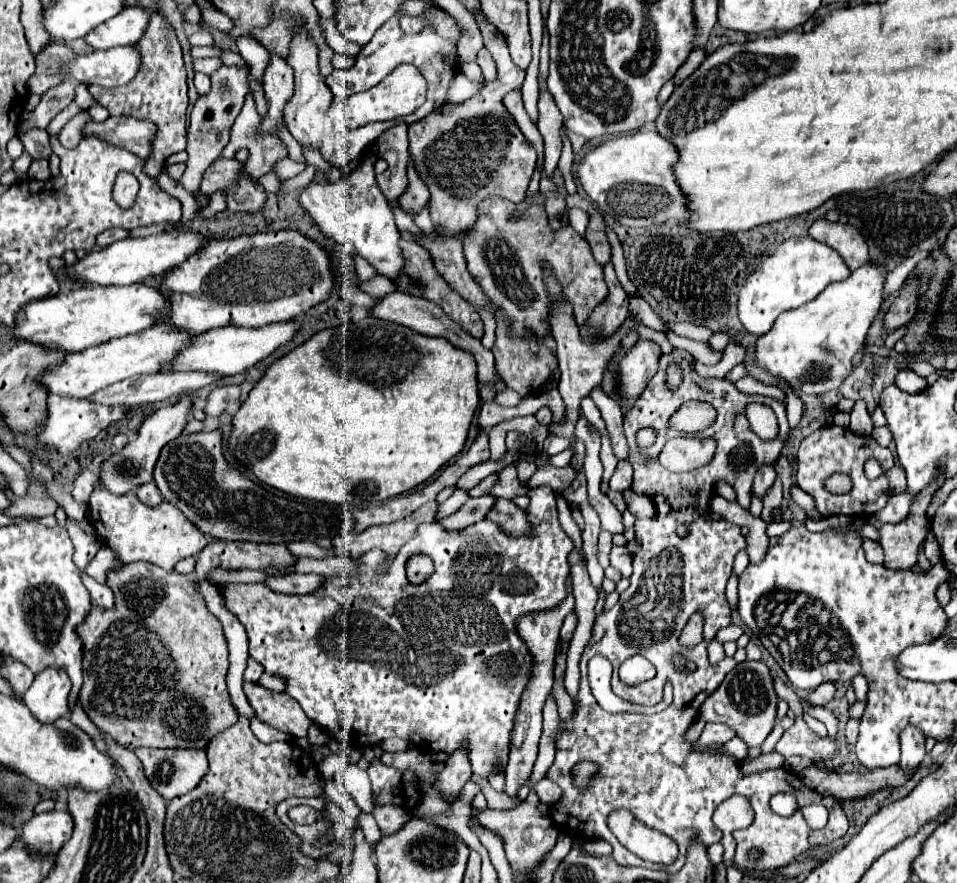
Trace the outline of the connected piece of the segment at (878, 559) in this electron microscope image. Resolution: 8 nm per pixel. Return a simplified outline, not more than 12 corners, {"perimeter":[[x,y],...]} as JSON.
{"perimeter":[[865,538],[863,550],[870,563],[884,563],[879,542]]}

